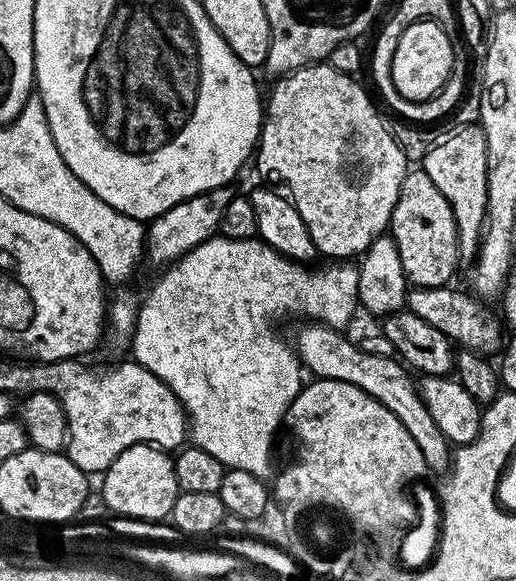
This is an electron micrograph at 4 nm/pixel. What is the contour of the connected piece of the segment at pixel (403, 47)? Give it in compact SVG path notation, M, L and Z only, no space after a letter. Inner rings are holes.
M417 21L400 35L392 59L392 83L404 101L429 101L441 94L454 69L455 42L437 21Z

